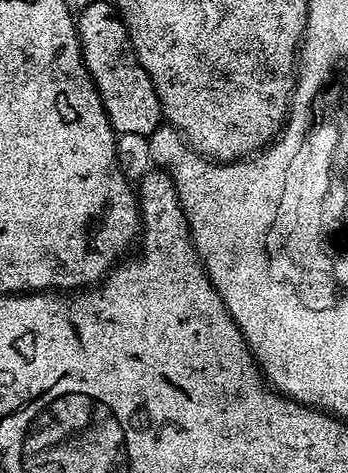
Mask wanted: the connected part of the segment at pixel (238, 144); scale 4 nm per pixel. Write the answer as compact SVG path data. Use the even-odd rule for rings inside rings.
M151 62L146 65L146 68L149 77L152 80L152 84L156 88L156 93L159 94L164 119L177 129L177 131L192 146L194 151L197 151L200 155L209 157L209 159L226 163L233 160L246 159L247 157L256 155L258 152L267 148L284 129L284 124L287 119L294 92L291 88L161 88L161 67L156 62Z

